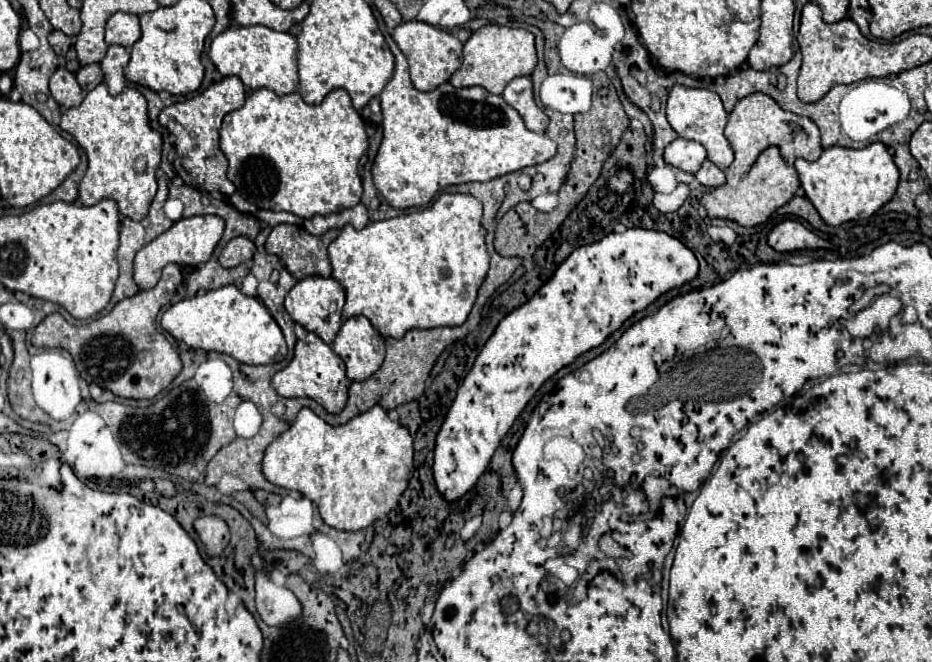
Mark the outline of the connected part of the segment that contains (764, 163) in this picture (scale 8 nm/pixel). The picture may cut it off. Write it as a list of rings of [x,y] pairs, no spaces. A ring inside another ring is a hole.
[[[767,147],[755,161],[755,165],[749,169],[749,173],[737,183],[733,177],[721,187],[715,187],[713,191],[707,191],[701,199],[703,207],[707,209],[709,217],[717,219],[729,219],[743,227],[755,227],[765,223],[775,209],[791,201],[795,191],[799,189],[799,177],[793,165],[787,165],[779,153],[779,149]]]

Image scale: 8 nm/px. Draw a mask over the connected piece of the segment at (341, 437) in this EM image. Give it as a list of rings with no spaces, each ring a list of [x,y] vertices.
[[[381,405],[345,425],[329,425],[303,407],[293,425],[265,449],[261,471],[269,483],[297,489],[311,499],[327,525],[359,531],[397,507],[413,472],[413,439],[409,429],[391,421]]]

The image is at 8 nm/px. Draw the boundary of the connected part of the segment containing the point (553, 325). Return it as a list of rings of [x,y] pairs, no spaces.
[[[627,229],[625,233],[609,233],[601,241],[577,247],[553,273],[553,277],[541,285],[541,289],[521,307],[501,319],[495,333],[483,345],[469,375],[457,389],[455,401],[437,433],[433,477],[439,493],[447,501],[461,499],[471,491],[477,479],[487,469],[495,449],[499,447],[513,421],[525,409],[537,389],[555,375],[561,367],[573,363],[581,353],[601,345],[613,331],[617,331],[633,313],[643,311],[659,295],[673,287],[681,287],[699,273],[699,261],[689,247],[679,239],[651,229]]]

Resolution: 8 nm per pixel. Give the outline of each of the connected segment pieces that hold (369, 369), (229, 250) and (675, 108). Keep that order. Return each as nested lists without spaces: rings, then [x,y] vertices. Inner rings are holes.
[[[361,315],[343,323],[331,347],[345,361],[351,381],[369,379],[385,359],[385,339]]]
[[[235,237],[221,251],[219,263],[223,267],[231,269],[231,267],[237,267],[241,263],[249,263],[251,257],[253,257],[253,253],[255,253],[255,244],[251,239],[247,239],[247,237]]]
[[[675,85],[669,91],[669,99],[667,99],[667,119],[669,119],[671,127],[679,133],[679,137],[703,143],[709,153],[709,159],[719,169],[727,169],[733,163],[735,153],[733,153],[727,137],[723,135],[723,129],[727,123],[727,113],[725,113],[721,97],[717,93],[707,91],[707,89],[689,89],[683,85]]]

